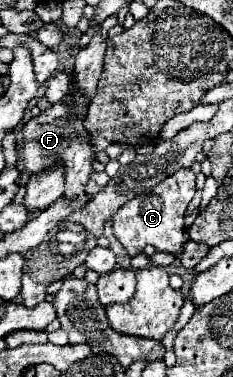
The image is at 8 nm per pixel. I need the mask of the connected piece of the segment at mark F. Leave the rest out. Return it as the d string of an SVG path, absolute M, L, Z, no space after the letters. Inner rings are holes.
M58 102L48 110L44 110L40 116L32 118L28 124L24 124L22 136L24 136L24 144L22 144L24 174L32 176L42 172L44 168L50 168L54 162L64 162L66 166L64 198L74 200L84 194L84 186L92 174L92 162L96 160L96 152L90 144L90 136L84 128L84 120L80 120L78 116L72 116L68 112L68 106Z

